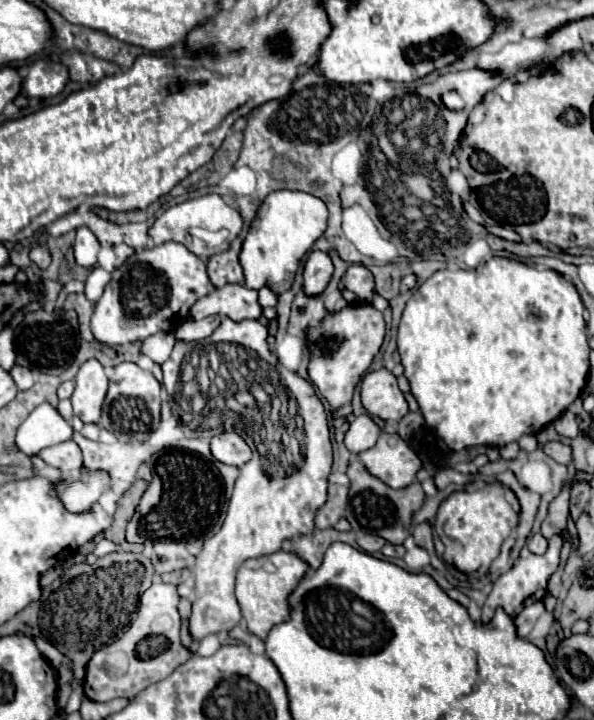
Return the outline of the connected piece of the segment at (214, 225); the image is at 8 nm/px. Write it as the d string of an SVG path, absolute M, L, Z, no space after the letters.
M205 194L201 198L193 198L193 200L187 200L183 204L177 204L173 206L173 210L169 208L163 216L159 216L155 220L155 224L149 228L149 236L153 238L155 244L163 244L167 240L173 240L173 242L181 242L181 234L187 230L187 228L209 228L209 230L221 230L221 228L227 228L229 230L229 238L227 238L227 246L221 246L217 250L209 250L209 248L201 248L203 256L213 256L213 254L219 254L219 252L225 252L229 248L229 244L239 236L241 228L243 228L243 218L239 214L237 208L231 208L223 202L223 198L219 194Z

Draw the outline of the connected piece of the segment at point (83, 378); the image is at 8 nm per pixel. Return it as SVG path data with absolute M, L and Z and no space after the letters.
M87 360L75 378L75 392L71 396L73 412L87 424L97 424L107 396L107 374L97 360Z

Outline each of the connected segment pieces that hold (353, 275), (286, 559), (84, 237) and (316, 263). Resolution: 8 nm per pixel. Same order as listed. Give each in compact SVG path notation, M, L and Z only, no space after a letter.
M351 264L343 276L343 284L347 290L355 292L357 298L363 302L363 304L369 304L373 300L373 274L361 266L361 264Z
M275 552L269 556L261 556L255 560L247 560L239 572L237 572L237 586L235 596L241 606L241 614L247 622L247 628L251 634L259 636L261 640L267 638L267 632L281 622L287 622L291 618L291 612L287 608L287 596L295 590L295 584L303 580L303 576L309 572L309 564L303 564L299 556L291 552Z
M81 226L81 228L77 228L77 238L75 238L73 250L75 250L75 262L79 266L93 268L97 264L99 240L97 240L97 236L89 228Z
M313 250L305 262L305 272L303 272L305 292L309 296L323 292L331 274L333 274L333 262L329 254L323 250Z

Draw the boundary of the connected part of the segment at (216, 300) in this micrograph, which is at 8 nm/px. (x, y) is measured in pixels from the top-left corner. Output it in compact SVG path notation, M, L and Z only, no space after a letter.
M225 284L223 288L215 288L213 292L209 292L207 296L203 296L201 300L197 300L191 308L191 318L193 320L201 320L207 316L227 316L235 322L239 320L257 320L261 316L261 306L257 302L257 290L251 290L243 284Z

